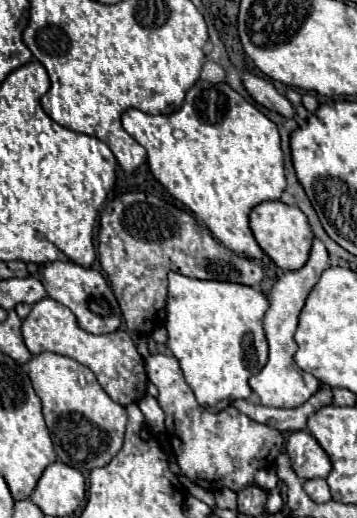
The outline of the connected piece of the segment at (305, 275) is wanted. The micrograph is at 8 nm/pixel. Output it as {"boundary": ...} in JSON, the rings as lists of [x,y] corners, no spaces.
{"boundary":[[[314,238],[308,262],[300,270],[292,270],[292,272],[282,274],[270,292],[270,308],[264,316],[264,334],[268,340],[270,354],[268,354],[266,366],[254,378],[250,378],[250,388],[258,394],[258,398],[264,406],[296,408],[296,406],[302,406],[320,388],[320,382],[312,374],[306,374],[304,370],[298,370],[298,366],[294,366],[292,356],[298,350],[298,346],[294,342],[294,330],[298,324],[298,314],[302,312],[306,296],[310,294],[310,290],[314,288],[314,284],[318,282],[320,274],[326,268],[330,268],[328,250],[326,250],[322,240]]]}

